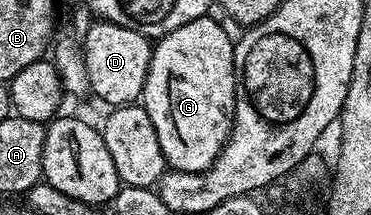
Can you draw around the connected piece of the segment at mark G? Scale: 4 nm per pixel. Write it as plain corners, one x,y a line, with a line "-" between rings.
198,17
177,27
177,31
158,38
145,75
142,107
149,111
149,120
157,130
157,143
161,143
168,166
180,173
200,173
211,168
231,134
231,122
235,116
235,41
213,17

